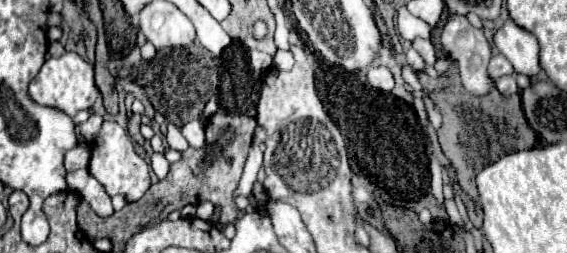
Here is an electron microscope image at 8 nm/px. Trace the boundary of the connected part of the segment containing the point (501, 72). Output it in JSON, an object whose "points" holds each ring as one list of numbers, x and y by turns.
{"points":[[494,54,492,60,490,60,490,66,488,66,488,74,492,80,498,80,500,76,506,76,506,74,512,74,512,64,502,56,502,54]]}

